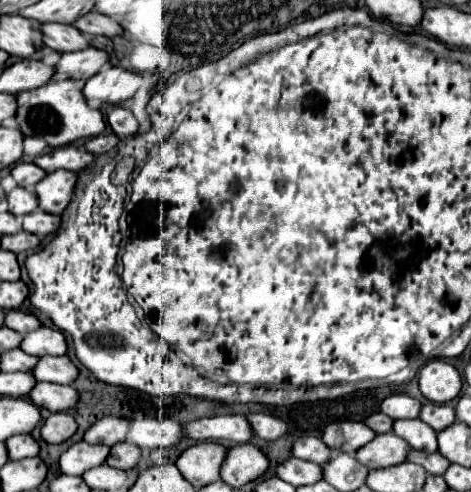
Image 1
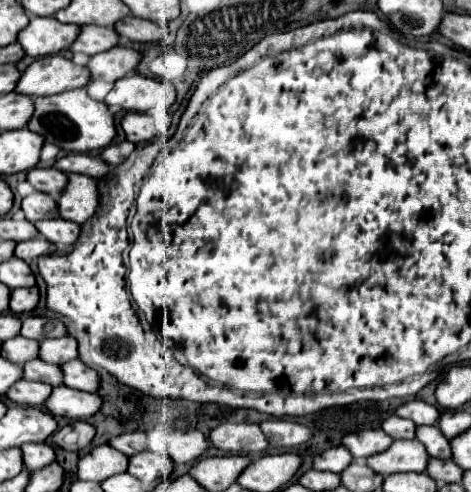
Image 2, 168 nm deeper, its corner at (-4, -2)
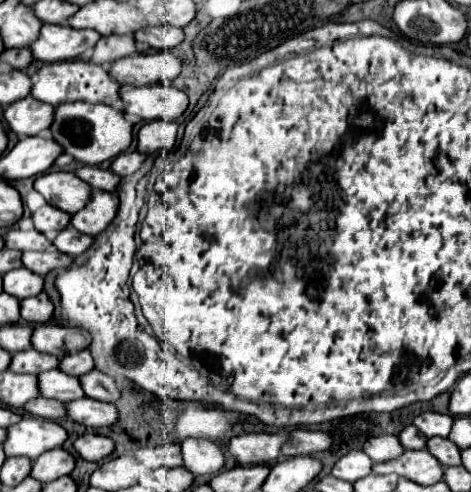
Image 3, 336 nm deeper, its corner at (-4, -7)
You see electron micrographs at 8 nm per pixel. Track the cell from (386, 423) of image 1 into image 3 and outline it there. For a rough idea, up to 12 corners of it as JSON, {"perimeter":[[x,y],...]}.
{"perimeter":[[415,425],[405,427],[399,439],[405,449],[425,449],[427,437]]}

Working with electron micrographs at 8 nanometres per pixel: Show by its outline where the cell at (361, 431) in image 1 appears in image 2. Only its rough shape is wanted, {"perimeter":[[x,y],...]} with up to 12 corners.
{"perimeter":[[381,428],[351,432],[341,444],[353,458],[367,458],[393,440]]}

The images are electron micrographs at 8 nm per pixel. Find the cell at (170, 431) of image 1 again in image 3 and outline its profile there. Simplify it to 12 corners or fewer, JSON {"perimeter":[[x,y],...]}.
{"perimeter":[[185,439],[183,461],[193,475],[217,475],[225,455],[215,443]]}

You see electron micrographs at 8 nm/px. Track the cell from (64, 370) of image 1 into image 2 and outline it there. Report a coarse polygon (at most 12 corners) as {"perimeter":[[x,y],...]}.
{"perimeter":[[79,358],[61,364],[63,384],[97,392],[99,376]]}

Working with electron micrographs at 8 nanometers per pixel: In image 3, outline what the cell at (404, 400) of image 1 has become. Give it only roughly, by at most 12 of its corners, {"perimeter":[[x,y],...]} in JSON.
{"perimeter":[[427,411],[415,423],[427,437],[447,437],[451,415]]}

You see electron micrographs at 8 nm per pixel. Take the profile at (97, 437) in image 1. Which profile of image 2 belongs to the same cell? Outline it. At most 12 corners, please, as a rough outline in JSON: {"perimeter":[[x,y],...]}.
{"perimeter":[[123,432],[109,446],[133,456],[145,450],[145,432]]}

